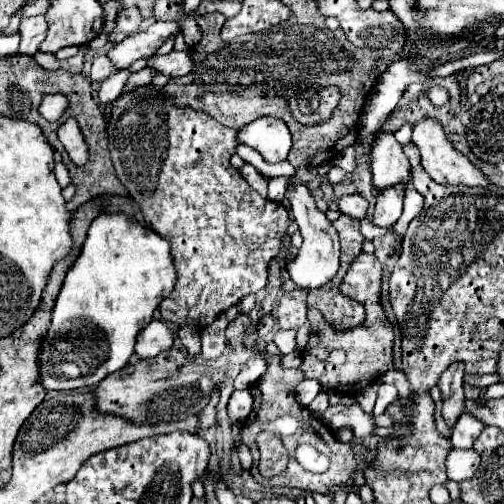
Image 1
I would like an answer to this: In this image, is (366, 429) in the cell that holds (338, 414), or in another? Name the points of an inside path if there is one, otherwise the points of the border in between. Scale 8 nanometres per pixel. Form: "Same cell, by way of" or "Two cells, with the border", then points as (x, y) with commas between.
Same cell, by way of (351, 420)

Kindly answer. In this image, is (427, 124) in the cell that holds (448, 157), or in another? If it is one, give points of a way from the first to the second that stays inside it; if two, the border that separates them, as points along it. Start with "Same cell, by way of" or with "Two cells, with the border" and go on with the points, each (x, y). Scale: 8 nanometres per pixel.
Same cell, by way of (438, 141)

